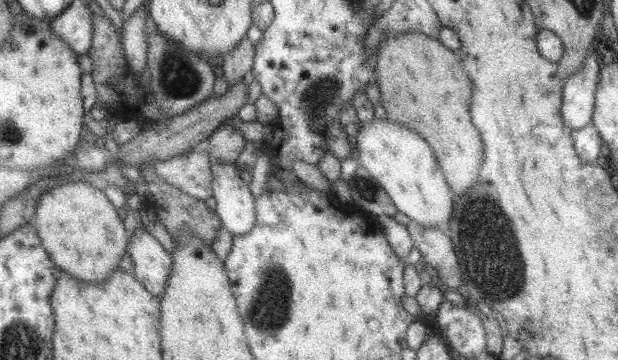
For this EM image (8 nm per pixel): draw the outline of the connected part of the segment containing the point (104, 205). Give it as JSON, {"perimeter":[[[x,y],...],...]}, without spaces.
{"perimeter":[[[71,181],[47,189],[37,201],[37,208],[32,219],[36,234],[43,249],[55,266],[71,277],[87,283],[102,283],[111,271],[119,268],[119,260],[127,252],[127,233],[117,209],[107,200],[105,193],[89,183]]]}

